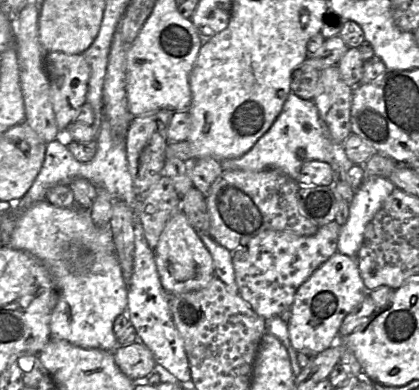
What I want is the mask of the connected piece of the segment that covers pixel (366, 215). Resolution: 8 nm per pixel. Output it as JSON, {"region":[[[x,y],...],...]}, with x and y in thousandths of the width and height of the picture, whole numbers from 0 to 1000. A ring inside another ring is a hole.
{"region":[[[895,451],[866,462],[859,479],[845,495],[833,521],[833,556],[821,577],[814,577],[807,610],[807,646],[852,664],[854,646],[864,631],[871,587],[878,572],[912,531],[916,515],[940,487],[943,474],[921,454]]]}

